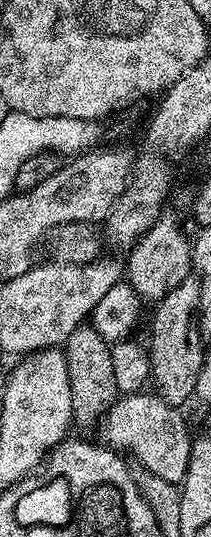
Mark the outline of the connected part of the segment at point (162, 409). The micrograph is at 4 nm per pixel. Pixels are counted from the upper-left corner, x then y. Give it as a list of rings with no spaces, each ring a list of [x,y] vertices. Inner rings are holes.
[[[151,391],[120,396],[101,422],[102,440],[116,451],[128,449],[138,464],[149,467],[153,475],[161,475],[161,479],[178,486],[187,474],[193,440],[186,419],[179,413],[182,412],[176,406],[165,403]]]

